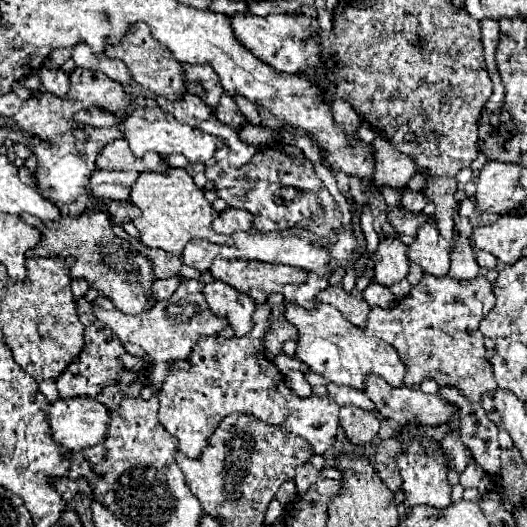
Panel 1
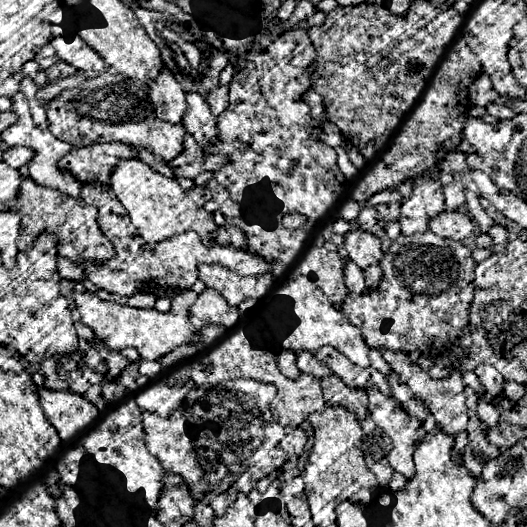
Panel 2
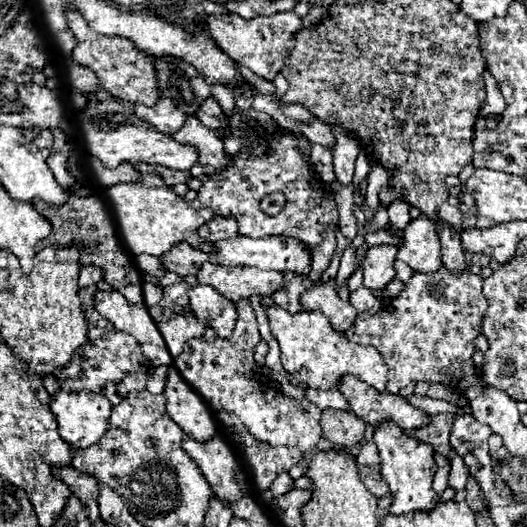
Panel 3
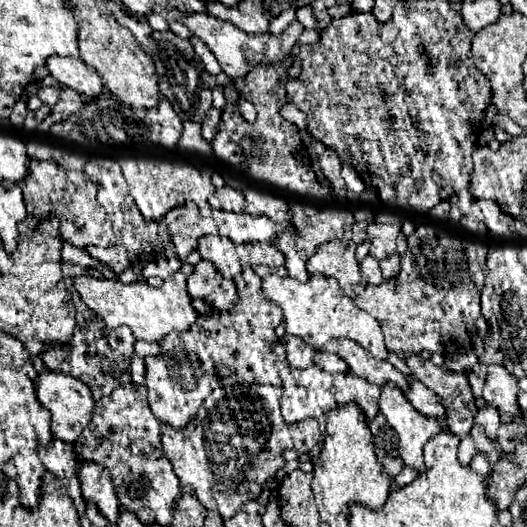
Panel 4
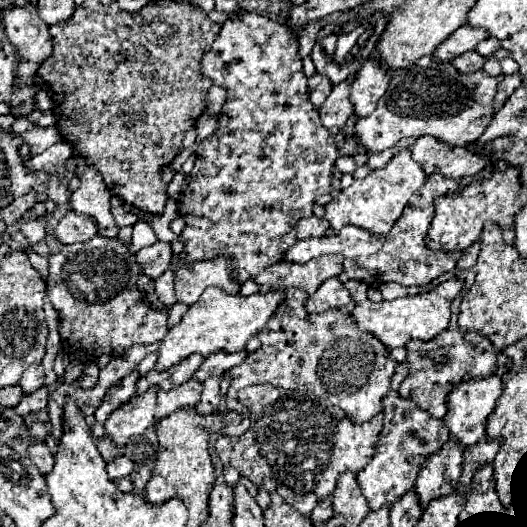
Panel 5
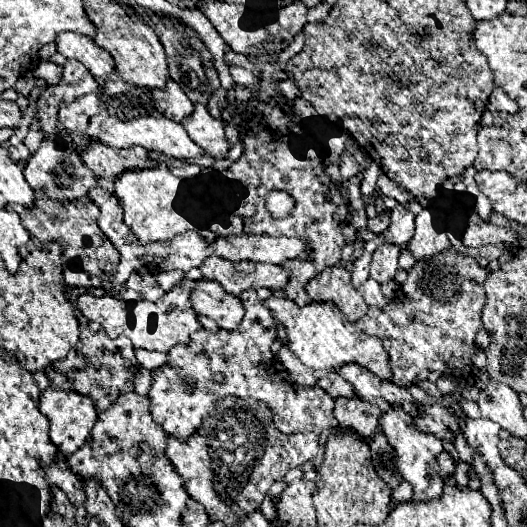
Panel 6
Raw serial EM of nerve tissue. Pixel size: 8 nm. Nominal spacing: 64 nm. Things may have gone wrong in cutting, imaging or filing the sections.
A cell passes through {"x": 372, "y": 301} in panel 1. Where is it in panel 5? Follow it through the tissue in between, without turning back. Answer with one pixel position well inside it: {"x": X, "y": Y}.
{"x": 163, "y": 287}

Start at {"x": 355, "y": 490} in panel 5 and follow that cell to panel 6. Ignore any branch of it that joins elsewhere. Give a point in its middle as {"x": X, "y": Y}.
{"x": 195, "y": 522}

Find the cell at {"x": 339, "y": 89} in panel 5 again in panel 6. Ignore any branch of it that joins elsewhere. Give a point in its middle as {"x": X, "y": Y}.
{"x": 207, "y": 132}

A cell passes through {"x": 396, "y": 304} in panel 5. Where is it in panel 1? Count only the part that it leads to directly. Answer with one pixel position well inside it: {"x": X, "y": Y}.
{"x": 168, "y": 333}

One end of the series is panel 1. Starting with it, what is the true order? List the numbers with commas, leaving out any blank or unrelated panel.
1, 3, 6, 4, 2, 5

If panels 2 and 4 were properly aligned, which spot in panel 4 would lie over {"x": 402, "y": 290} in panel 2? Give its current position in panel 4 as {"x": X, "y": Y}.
{"x": 413, "y": 280}

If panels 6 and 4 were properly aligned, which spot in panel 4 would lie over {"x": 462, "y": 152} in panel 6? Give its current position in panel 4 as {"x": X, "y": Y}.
{"x": 459, "y": 176}

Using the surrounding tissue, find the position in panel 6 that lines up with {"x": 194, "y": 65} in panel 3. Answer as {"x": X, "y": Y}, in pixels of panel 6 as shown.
{"x": 208, "y": 58}

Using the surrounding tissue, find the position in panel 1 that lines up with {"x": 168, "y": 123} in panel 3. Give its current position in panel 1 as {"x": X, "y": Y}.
{"x": 185, "y": 114}

